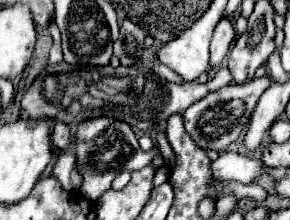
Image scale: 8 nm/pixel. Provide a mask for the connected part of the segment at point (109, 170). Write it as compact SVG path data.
M94 118L94 120L86 120L80 122L76 134L74 134L74 156L76 156L76 168L82 176L82 196L90 198L92 202L96 202L102 192L110 190L112 180L120 174L120 172L134 172L138 168L144 168L150 164L152 156L156 154L156 148L152 148L150 152L142 152L142 148L138 146L136 136L132 134L132 128L126 122L114 120L114 118Z

